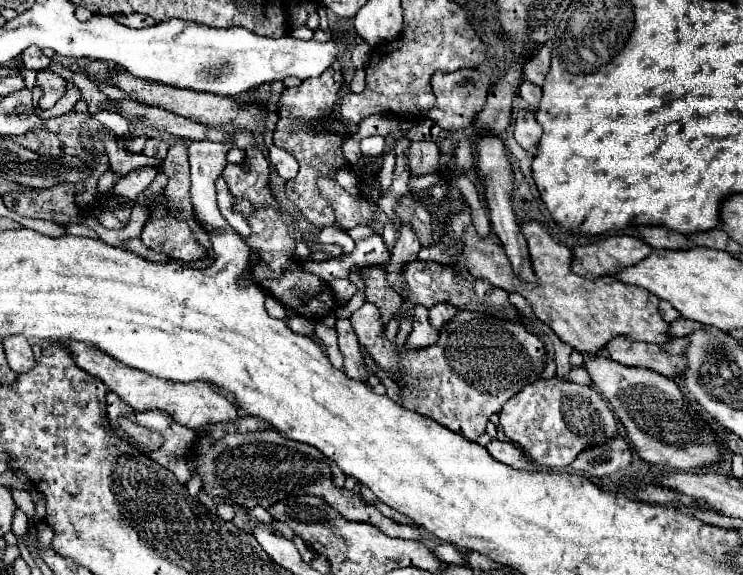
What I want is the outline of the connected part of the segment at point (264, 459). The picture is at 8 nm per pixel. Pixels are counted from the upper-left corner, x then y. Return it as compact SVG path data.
M256 430L248 434L226 434L222 440L204 434L196 438L196 442L186 450L184 456L200 474L204 492L212 498L228 500L230 504L238 504L242 508L262 506L268 508L278 500L298 496L298 494L312 494L324 498L328 506L342 514L342 518L354 522L366 522L380 528L384 534L394 538L408 538L408 540L422 540L424 530L396 524L392 518L380 514L372 504L368 504L362 496L348 492L344 488L336 488L330 474L330 462L322 452L308 444L300 444L296 440L288 440L278 430Z

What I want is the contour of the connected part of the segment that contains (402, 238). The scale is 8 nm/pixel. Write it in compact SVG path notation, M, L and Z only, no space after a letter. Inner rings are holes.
M402 224L402 226L400 226L400 236L398 236L396 244L394 244L392 258L390 258L390 262L388 262L388 272L390 272L388 282L394 284L394 290L396 290L396 292L402 290L402 280L400 280L400 276L398 276L398 274L400 274L400 268L402 268L406 262L416 260L416 254L418 254L420 248L422 248L422 246L420 246L420 240L416 238L416 232L414 232L410 226Z

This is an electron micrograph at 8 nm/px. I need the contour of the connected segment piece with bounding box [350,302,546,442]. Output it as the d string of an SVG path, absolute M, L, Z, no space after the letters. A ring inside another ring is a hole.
M364 302L350 318L360 346L370 354L370 358L382 368L390 372L400 372L400 378L396 380L400 386L400 400L402 406L408 410L414 410L418 414L424 414L438 424L450 428L452 432L468 438L468 440L478 440L478 436L486 430L486 424L492 414L498 414L502 406L520 392L520 388L532 384L534 380L540 378L544 366L546 366L546 350L544 342L528 332L522 324L516 326L516 322L504 322L498 318L488 318L488 314L476 314L468 310L460 310L456 318L446 322L438 334L436 344L418 348L418 350L406 350L402 348L396 352L394 342L390 342L384 334L384 324L380 318L378 306L372 302Z

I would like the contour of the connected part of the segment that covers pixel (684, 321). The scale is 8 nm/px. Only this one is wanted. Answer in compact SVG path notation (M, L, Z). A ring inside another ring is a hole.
M680 316L680 318L676 318L674 322L668 324L668 338L674 338L674 336L686 336L686 334L694 332L698 326L700 326L698 322L692 322L692 320Z

